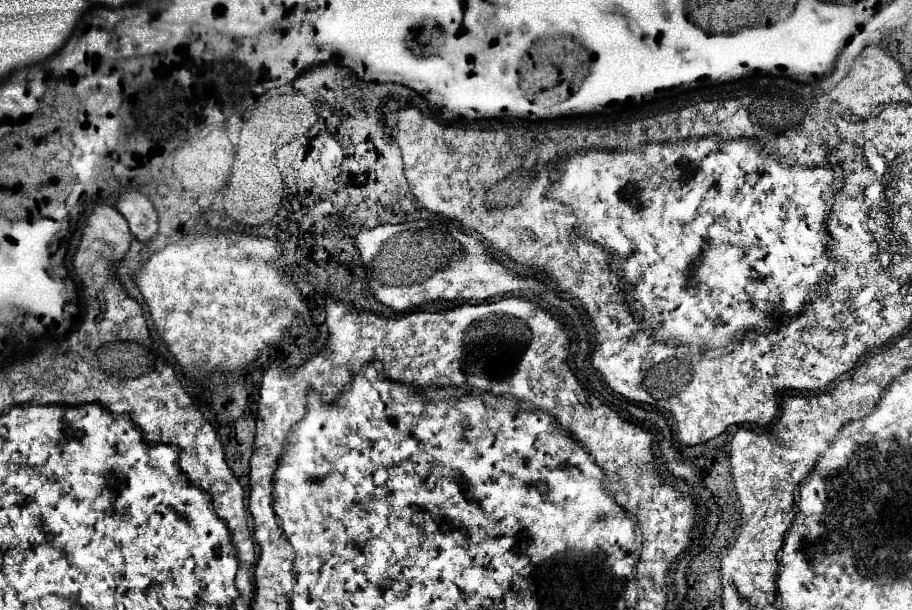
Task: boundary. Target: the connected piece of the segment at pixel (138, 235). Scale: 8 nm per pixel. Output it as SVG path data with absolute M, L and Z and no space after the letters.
M137 191L123 193L117 201L117 211L127 219L135 239L145 243L157 235L157 213L145 195Z

